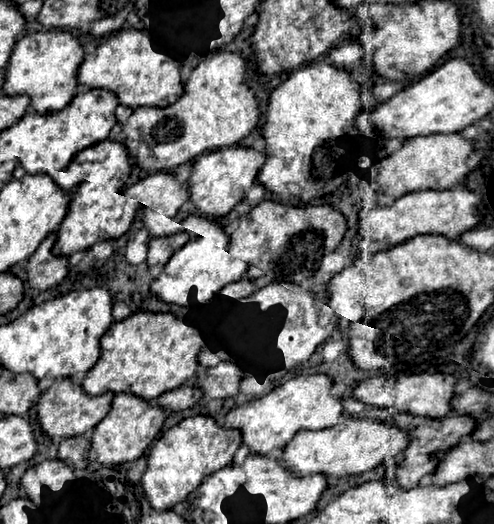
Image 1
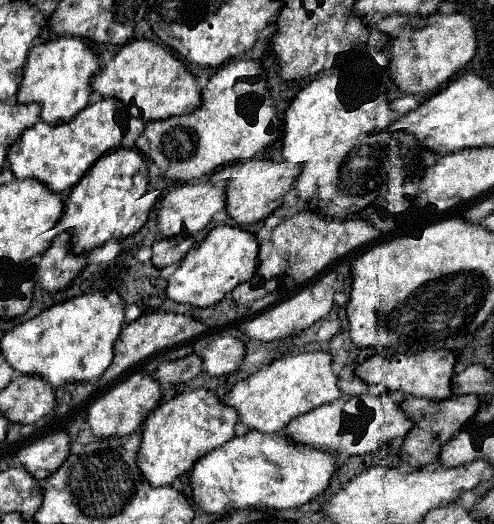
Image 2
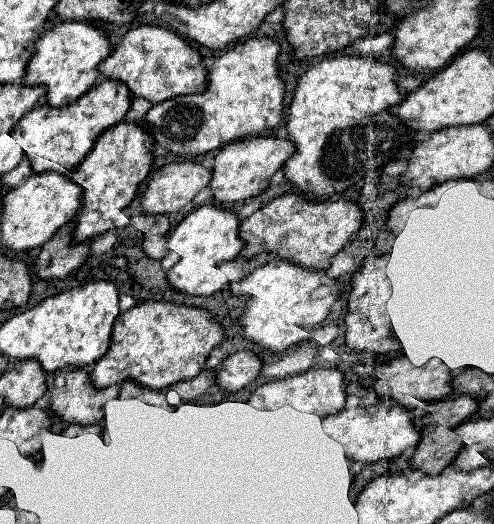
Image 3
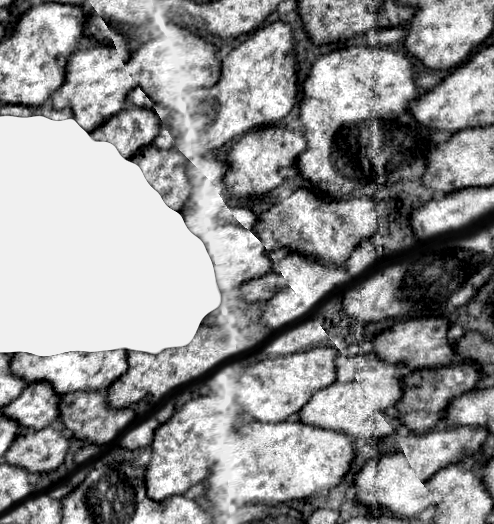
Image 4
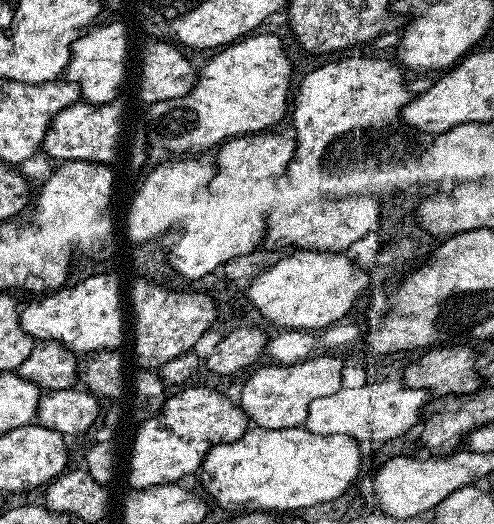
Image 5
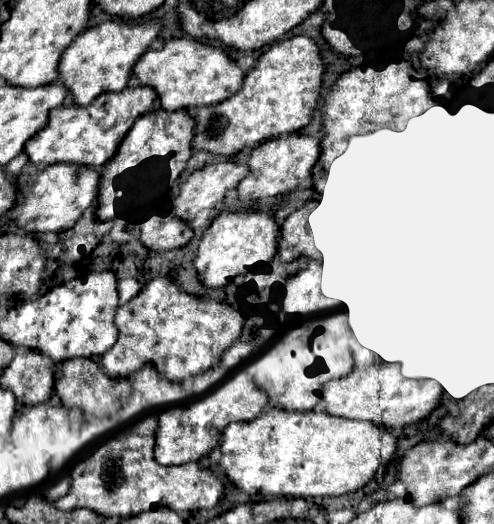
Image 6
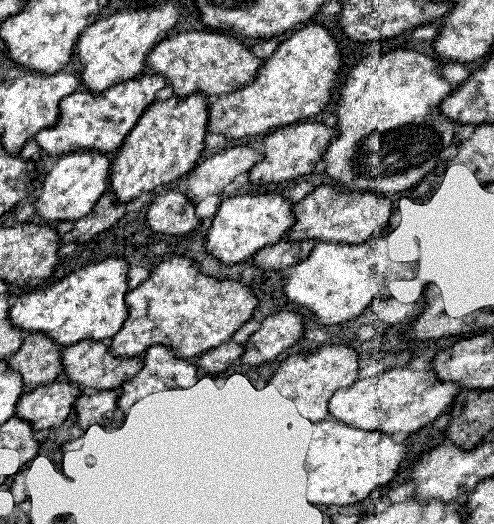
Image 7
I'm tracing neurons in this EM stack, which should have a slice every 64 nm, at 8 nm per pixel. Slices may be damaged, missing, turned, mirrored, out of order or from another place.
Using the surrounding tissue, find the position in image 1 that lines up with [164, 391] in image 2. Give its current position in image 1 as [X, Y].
[173, 412]

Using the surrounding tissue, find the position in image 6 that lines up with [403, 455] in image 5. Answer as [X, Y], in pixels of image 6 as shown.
[415, 446]

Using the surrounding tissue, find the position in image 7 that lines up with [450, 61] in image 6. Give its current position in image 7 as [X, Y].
[453, 50]

